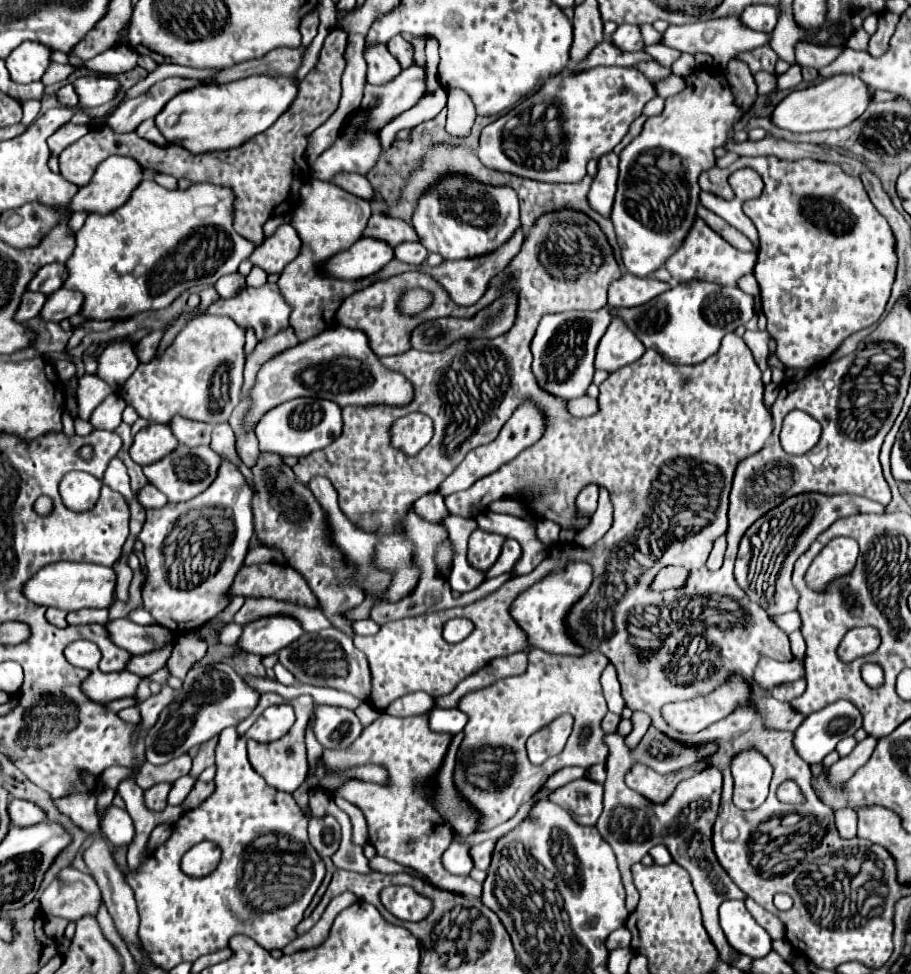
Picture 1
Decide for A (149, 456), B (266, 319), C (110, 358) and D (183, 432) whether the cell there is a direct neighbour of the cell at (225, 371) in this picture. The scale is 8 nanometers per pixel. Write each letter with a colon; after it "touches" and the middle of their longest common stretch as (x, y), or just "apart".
A: touches (159, 422)
B: touches (226, 316)
C: touches (128, 378)
D: touches (189, 418)

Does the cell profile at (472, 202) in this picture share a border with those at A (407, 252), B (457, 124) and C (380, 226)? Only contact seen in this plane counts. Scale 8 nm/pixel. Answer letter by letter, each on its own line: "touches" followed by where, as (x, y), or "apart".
A: touches (423, 246)
B: apart
C: touches (415, 231)

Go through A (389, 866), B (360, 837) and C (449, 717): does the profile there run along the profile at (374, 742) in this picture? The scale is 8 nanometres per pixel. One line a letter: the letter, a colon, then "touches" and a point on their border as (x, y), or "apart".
A: touches (407, 866)
B: touches (360, 810)
C: touches (435, 732)

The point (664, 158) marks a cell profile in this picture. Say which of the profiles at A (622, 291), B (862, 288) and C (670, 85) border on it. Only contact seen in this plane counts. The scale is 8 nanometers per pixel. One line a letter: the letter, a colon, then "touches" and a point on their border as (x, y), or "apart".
A: touches (637, 276)
B: touches (700, 175)
C: touches (678, 91)

